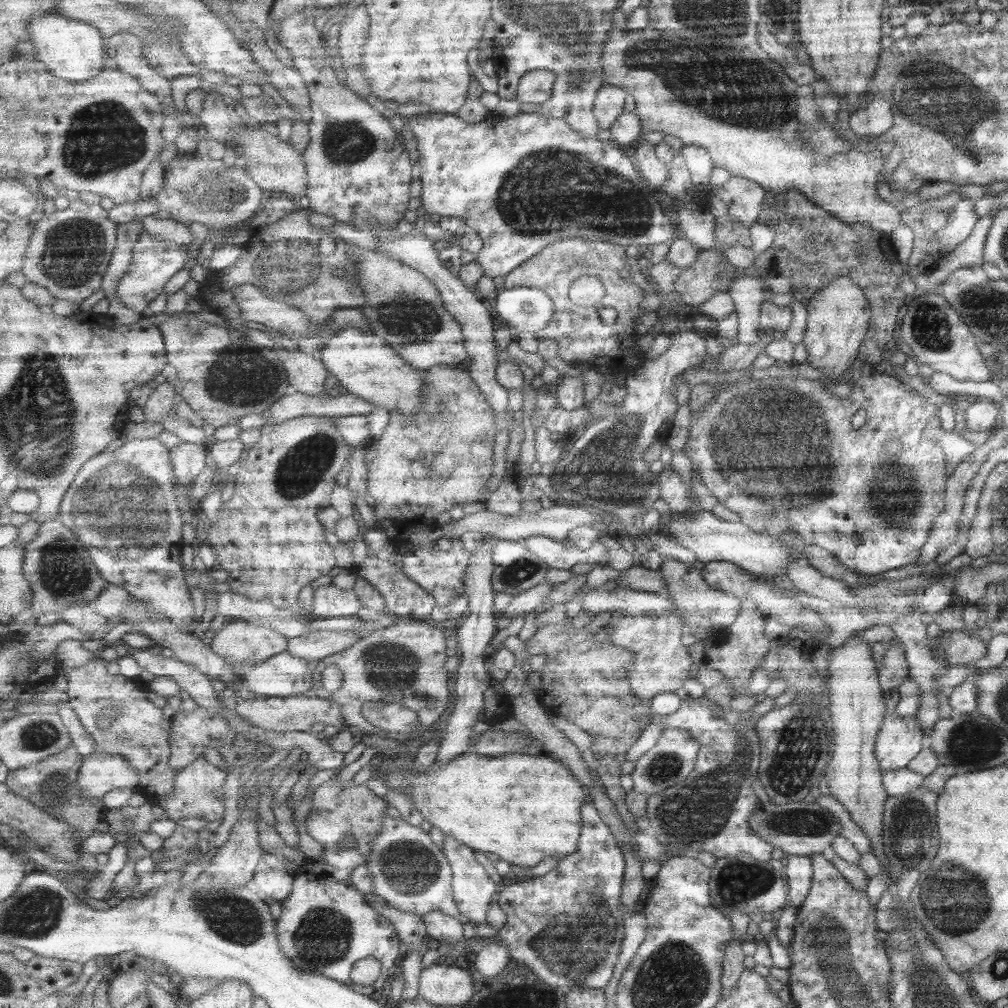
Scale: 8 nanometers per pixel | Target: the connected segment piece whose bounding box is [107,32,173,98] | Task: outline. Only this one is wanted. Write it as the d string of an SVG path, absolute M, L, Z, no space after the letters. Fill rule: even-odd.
M121 32L121 34L115 34L113 38L109 38L107 42L107 52L109 52L109 58L113 62L113 66L117 70L123 70L127 74L133 74L133 78L141 80L143 86L157 94L159 98L165 98L165 96L171 96L173 94L173 84L171 80L163 78L157 74L157 70L153 70L149 66L149 62L145 60L143 56L143 40L131 32Z

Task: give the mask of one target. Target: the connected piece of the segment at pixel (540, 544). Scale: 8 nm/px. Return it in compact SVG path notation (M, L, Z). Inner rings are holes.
M529 536L525 540L529 552L537 554L553 572L573 570L577 564L595 564L605 554L605 546L595 542L591 550L579 550L571 542L559 542L547 536Z

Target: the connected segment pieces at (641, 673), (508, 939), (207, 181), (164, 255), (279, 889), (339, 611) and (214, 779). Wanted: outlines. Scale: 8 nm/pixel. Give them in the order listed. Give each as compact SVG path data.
M675 612L669 616L627 616L613 620L611 626L613 634L607 634L609 642L635 654L635 666L629 670L627 678L633 694L641 696L643 702L651 704L657 694L677 694L677 690L691 678L695 658L691 658L691 648L681 644L681 636L687 630Z
M589 802L583 806L583 820L585 820L585 826L583 826L583 836L579 840L579 852L577 854L571 854L567 858L563 858L555 868L553 872L549 872L547 876L543 878L535 878L535 880L521 880L519 884L505 884L499 892L499 906L501 910L507 914L507 924L503 926L503 930L499 932L499 938L503 942L503 946L509 950L511 954L511 962L513 966L517 968L523 968L527 972L533 972L535 978L541 978L543 982L547 982L549 986L555 986L559 988L561 992L571 992L573 988L595 988L595 990L603 990L613 978L615 978L615 970L617 970L617 964L619 964L619 958L621 958L621 952L623 952L623 940L625 940L625 934L627 934L627 926L623 922L625 914L621 910L621 904L623 904L623 888L625 888L625 874L627 874L627 854L623 852L621 848L621 842L615 838L615 832L611 830L611 826L603 820L599 808L595 802Z
M193 152L171 160L165 170L163 190L155 196L155 204L159 206L159 212L167 210L171 220L179 224L201 224L211 232L219 232L229 226L245 224L251 216L259 216L267 198L269 194L259 188L259 182L255 182L255 178L251 178L251 174L247 174L247 170L233 158L215 160Z
M143 232L137 246L135 246L135 256L129 272L123 276L123 280L117 286L117 300L127 308L143 316L143 310L147 310L163 292L167 282L181 270L189 268L193 262L197 262L195 248L189 244L177 244L177 242L159 242L151 238L151 234Z
M267 870L255 874L247 886L263 900L271 898L275 902L285 902L295 890L295 874L287 874L285 870Z
M323 586L315 590L313 598L313 616L317 620L323 618L341 618L355 616L363 606L361 596L355 590L341 590L335 586Z
M199 758L177 774L173 798L161 800L159 804L167 810L167 818L171 818L173 822L177 822L179 818L203 818L203 820L209 820L211 824L217 820L223 822L225 820L225 802L219 800L219 790L225 788L227 778L229 774L225 770L219 770L205 758Z

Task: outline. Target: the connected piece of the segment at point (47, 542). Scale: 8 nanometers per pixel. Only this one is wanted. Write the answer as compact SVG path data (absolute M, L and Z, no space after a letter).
M51 520L39 526L37 538L31 544L27 544L23 568L35 592L33 608L31 608L33 620L49 612L67 610L75 604L97 600L103 594L103 590L111 584L101 574L101 568L95 566L95 560L89 548L83 542L79 542L77 534L69 526L65 526L61 520Z

